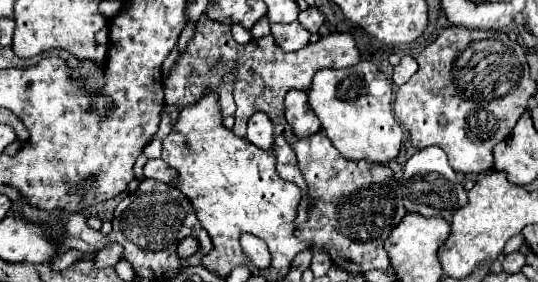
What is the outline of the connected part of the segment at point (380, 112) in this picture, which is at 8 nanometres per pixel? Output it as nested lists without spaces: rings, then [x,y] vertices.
[[[358,62],[344,70],[318,70],[308,90],[310,106],[320,118],[324,134],[346,160],[384,164],[400,154],[402,128],[392,112],[392,84],[372,62]]]

